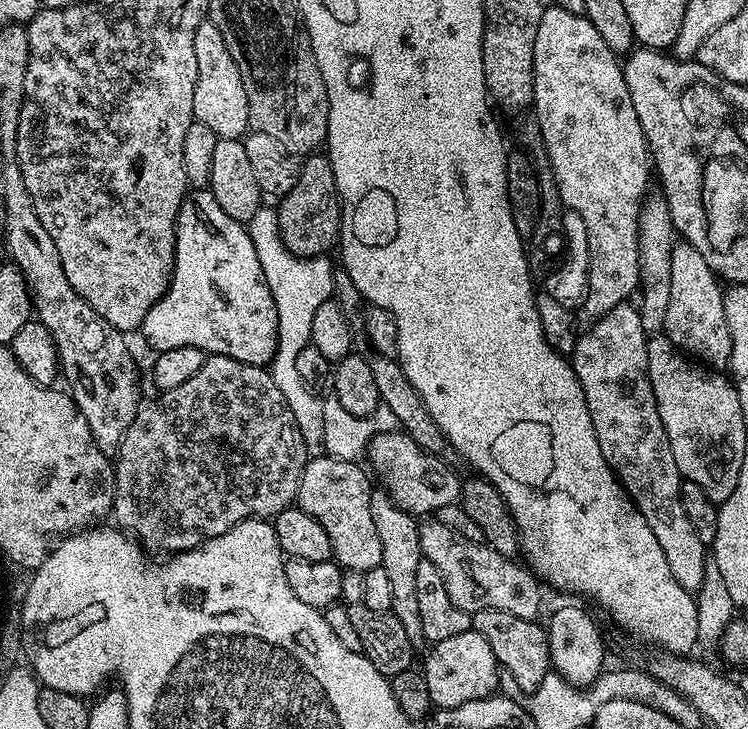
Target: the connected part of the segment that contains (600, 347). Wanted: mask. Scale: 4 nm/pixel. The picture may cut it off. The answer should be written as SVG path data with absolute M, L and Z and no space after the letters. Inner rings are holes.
M632 302L622 303L589 328L592 329L577 342L576 349L573 350L572 356L570 355L570 363L580 379L582 394L586 394L590 422L594 422L594 434L598 438L602 454L623 484L632 503L639 508L642 518L646 518L646 526L650 526L654 538L658 538L658 546L662 546L662 554L666 554L666 562L670 562L670 574L674 574L678 586L696 594L702 586L710 556L702 538L698 538L690 518L686 518L686 510L682 510L682 477L674 462L674 450L670 450L670 438L666 438L666 430L658 414L658 402L654 402L654 386L650 386L648 377L649 335L642 328L639 307Z

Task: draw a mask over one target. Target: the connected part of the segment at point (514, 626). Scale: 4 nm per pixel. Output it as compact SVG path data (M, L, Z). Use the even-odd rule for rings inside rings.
M489 608L471 613L471 617L471 631L482 634L482 638L490 642L490 650L494 650L496 663L500 665L501 669L510 672L515 687L519 691L522 690L524 694L538 690L538 686L546 678L552 666L545 625L536 620L518 618L509 612Z

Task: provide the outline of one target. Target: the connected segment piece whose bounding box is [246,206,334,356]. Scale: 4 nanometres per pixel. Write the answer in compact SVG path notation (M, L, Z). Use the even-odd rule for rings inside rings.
M262 206L246 222L250 242L254 242L254 250L258 254L258 262L262 262L262 274L266 286L270 286L270 294L274 294L274 306L278 310L278 342L276 351L280 356L292 356L292 344L306 346L311 341L310 326L314 326L314 310L322 306L322 302L333 299L332 274L334 264L328 261L327 255L295 256L280 241L280 227L276 217L276 208Z

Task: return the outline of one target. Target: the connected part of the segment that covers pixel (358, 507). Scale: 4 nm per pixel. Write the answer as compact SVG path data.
M327 454L309 459L308 465L302 470L302 482L298 482L298 494L294 504L306 514L310 514L310 518L314 518L314 522L318 522L322 530L326 530L332 547L332 559L341 569L349 568L365 573L380 567L382 542L378 539L378 529L374 527L374 517L370 514L370 498L374 485L368 481L369 473L364 473L360 466L355 460L339 460L336 456Z

